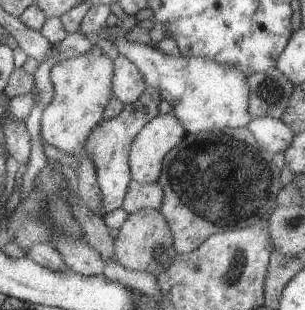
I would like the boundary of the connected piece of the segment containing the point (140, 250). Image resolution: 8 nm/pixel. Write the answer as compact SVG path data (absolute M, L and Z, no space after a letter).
M144 208L129 213L118 231L118 236L112 240L112 243L116 262L124 268L145 270L155 276L173 262L176 252L172 243L172 234L158 210Z

